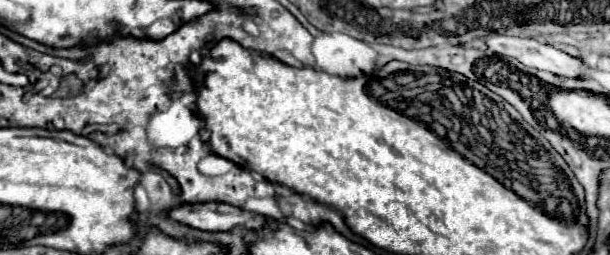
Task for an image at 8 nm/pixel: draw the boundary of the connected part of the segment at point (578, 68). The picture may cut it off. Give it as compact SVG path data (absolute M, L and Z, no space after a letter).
M491 34L485 38L491 52L499 56L517 58L521 64L537 70L547 70L555 76L565 78L589 78L591 68L581 60L555 46L535 42L531 38L517 38L517 36L497 36Z

